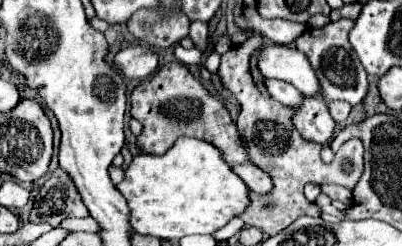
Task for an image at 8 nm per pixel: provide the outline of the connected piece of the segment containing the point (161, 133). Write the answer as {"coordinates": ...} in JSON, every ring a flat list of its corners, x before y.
{"coordinates":[[177,61,163,65,155,75,139,83,131,91,130,103,131,116,143,125,142,133,136,141,141,152,161,155,175,143,177,137,195,137,215,145,229,165,249,161,229,111,219,99,209,95,209,91,189,73,187,67]]}

